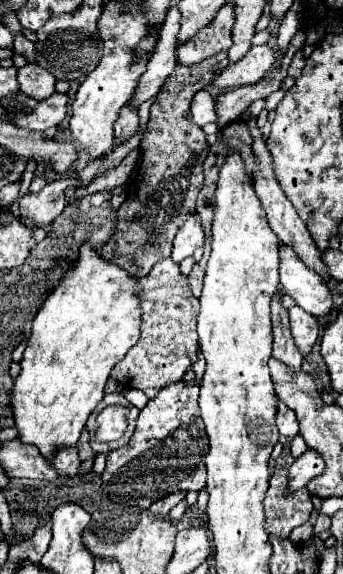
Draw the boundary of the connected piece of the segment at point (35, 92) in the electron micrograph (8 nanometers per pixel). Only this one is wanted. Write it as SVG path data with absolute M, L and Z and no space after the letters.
M28 63L18 69L18 85L20 91L36 101L44 101L54 93L56 79L50 71L36 63Z

